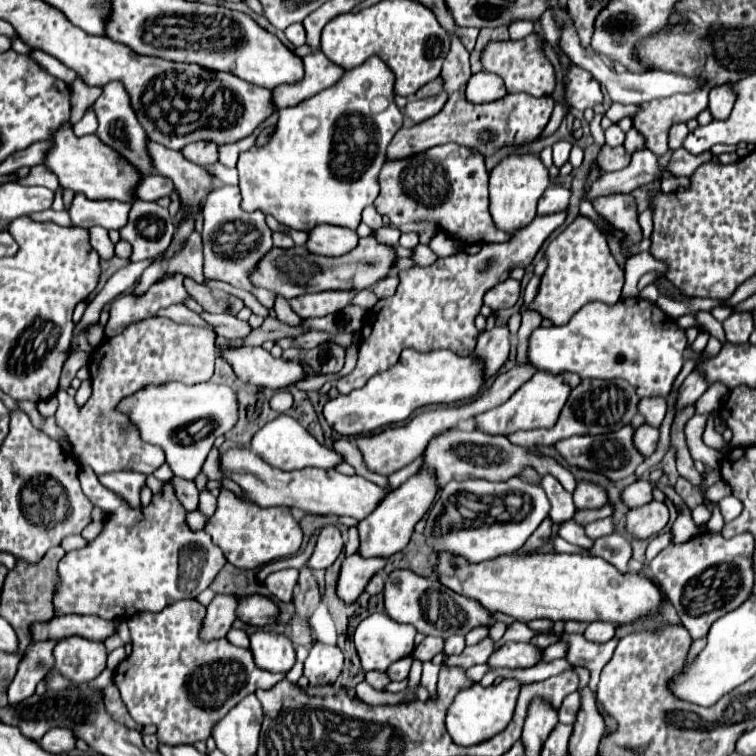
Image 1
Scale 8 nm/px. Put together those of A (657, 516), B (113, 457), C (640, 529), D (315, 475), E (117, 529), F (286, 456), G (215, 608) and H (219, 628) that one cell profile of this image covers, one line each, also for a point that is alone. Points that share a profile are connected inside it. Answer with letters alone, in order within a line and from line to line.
A C
B
D
E
F
G H

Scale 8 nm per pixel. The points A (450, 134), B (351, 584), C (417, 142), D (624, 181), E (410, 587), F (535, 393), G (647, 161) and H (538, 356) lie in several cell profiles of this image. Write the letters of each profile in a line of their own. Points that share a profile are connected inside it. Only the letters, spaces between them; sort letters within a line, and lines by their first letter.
A C
B
D G
E
F
H

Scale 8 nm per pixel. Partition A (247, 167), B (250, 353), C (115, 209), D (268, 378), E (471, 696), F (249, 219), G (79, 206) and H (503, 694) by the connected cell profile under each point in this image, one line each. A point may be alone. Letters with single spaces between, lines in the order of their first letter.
A
B D
C G
E H
F

